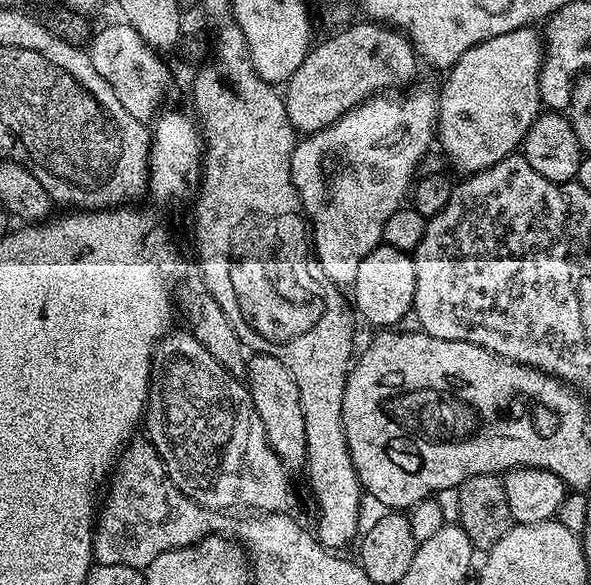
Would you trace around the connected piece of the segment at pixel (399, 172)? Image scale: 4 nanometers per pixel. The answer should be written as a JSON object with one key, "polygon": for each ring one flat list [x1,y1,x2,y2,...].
{"polygon":[[428,88,407,89,405,96,381,94,352,108,330,126,309,132,297,139,292,155,292,181,300,195,300,205,310,225,310,243,320,268,330,282,338,286,355,285,358,266,366,254,381,247,386,218,394,214,409,199,410,189,417,179,417,170,429,155,436,134,438,96]]}

